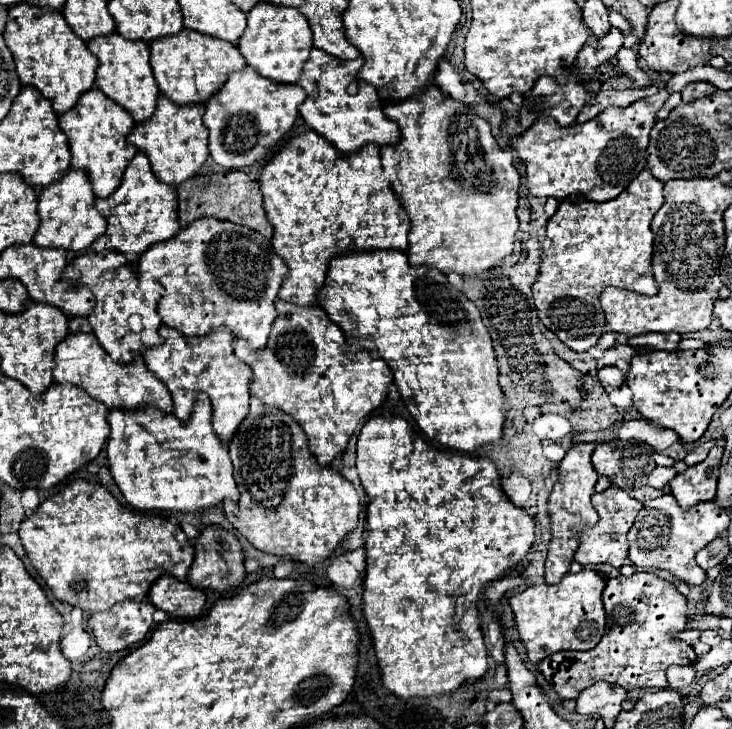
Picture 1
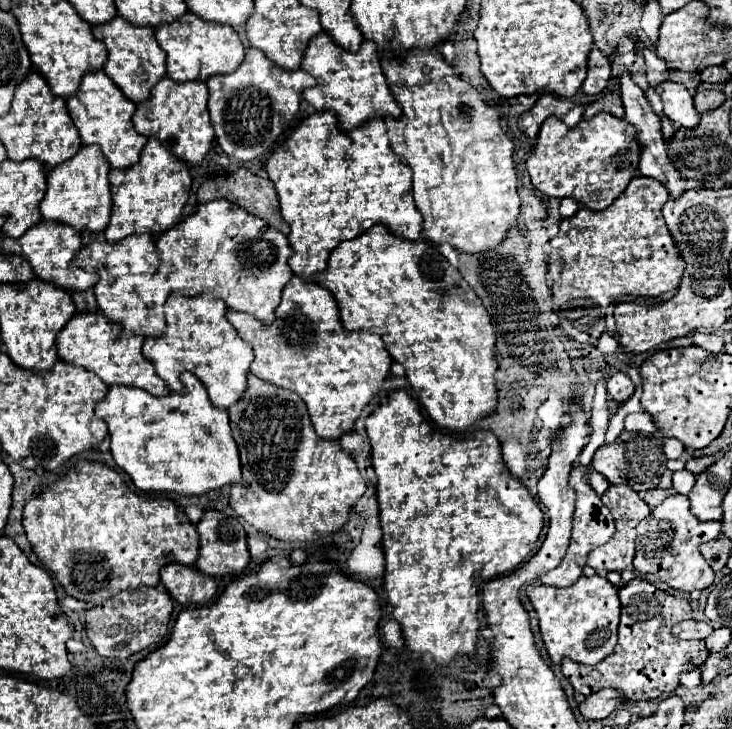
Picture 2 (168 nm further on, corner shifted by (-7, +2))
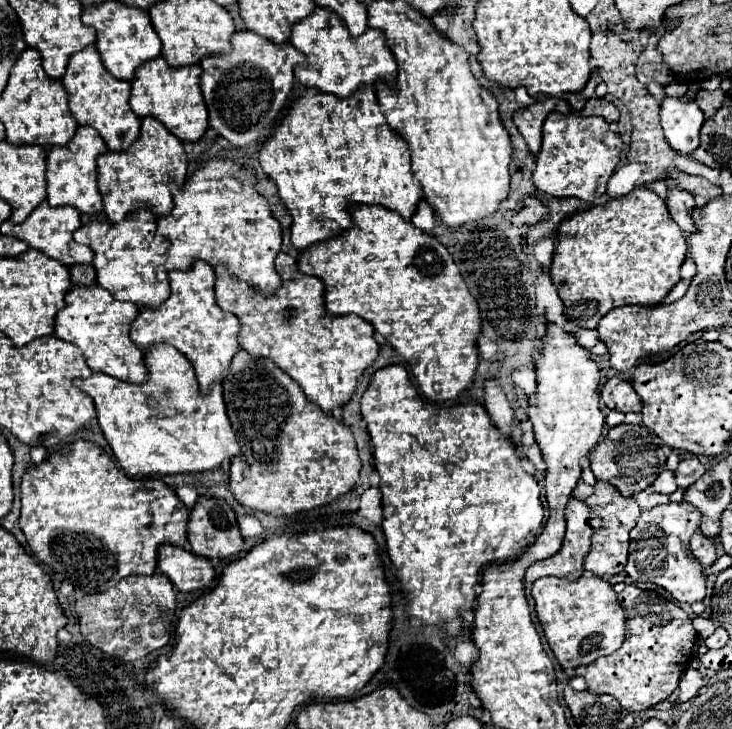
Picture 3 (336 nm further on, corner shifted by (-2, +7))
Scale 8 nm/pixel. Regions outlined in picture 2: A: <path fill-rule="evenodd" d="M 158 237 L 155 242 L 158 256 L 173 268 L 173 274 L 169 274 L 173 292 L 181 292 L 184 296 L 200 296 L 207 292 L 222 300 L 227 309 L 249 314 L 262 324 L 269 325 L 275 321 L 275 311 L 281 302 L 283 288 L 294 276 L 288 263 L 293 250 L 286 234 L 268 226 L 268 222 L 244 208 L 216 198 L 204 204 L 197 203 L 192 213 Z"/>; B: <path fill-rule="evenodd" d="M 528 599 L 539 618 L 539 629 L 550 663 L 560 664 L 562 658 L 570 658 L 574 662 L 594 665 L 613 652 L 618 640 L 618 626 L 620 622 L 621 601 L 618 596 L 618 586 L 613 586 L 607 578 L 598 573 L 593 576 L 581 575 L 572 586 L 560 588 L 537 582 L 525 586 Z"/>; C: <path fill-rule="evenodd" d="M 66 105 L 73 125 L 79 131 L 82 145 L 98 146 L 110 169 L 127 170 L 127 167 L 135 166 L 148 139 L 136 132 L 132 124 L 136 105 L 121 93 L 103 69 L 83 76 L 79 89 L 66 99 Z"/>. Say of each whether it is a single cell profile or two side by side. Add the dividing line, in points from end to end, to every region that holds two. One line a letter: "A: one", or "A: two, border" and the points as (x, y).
A: one
B: one
C: one

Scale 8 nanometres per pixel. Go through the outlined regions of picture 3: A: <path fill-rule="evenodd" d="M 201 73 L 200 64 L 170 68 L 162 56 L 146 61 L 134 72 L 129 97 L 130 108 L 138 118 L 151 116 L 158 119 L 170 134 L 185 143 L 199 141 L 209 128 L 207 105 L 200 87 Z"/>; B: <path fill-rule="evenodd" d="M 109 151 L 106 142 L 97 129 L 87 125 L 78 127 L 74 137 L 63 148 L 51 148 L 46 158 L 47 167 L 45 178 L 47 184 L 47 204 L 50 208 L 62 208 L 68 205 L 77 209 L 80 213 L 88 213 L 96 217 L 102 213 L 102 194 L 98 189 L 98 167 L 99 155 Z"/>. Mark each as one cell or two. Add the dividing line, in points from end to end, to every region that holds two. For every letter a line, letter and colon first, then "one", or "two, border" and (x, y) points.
A: one
B: one

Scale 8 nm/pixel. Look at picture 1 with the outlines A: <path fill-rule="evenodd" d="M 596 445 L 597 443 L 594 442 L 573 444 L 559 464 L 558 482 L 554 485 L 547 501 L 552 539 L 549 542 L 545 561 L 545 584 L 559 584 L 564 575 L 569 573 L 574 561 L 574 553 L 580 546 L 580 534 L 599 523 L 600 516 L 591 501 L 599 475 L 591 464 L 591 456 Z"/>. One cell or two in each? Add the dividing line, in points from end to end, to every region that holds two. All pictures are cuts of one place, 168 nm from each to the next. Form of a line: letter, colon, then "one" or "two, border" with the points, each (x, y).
A: one

